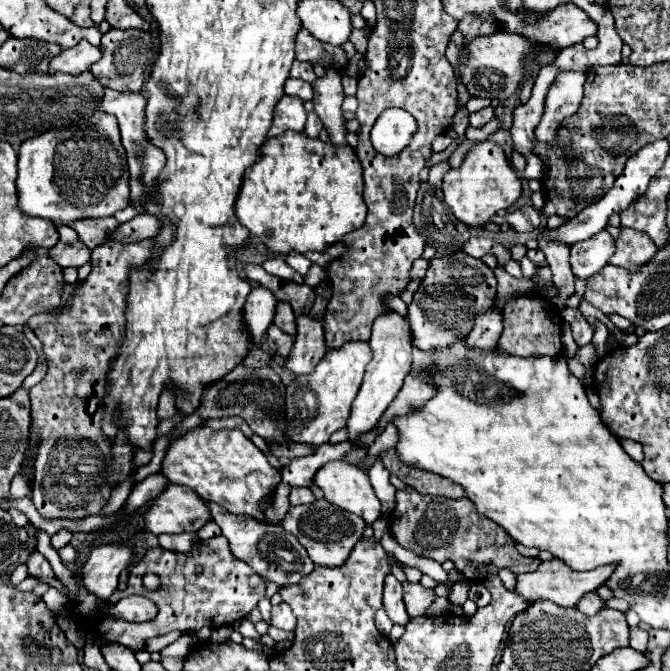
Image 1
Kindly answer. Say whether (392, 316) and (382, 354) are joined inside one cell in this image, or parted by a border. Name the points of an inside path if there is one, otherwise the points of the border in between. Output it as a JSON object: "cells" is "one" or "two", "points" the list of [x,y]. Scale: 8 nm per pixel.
{"cells":"one","points":[[396,337]]}

